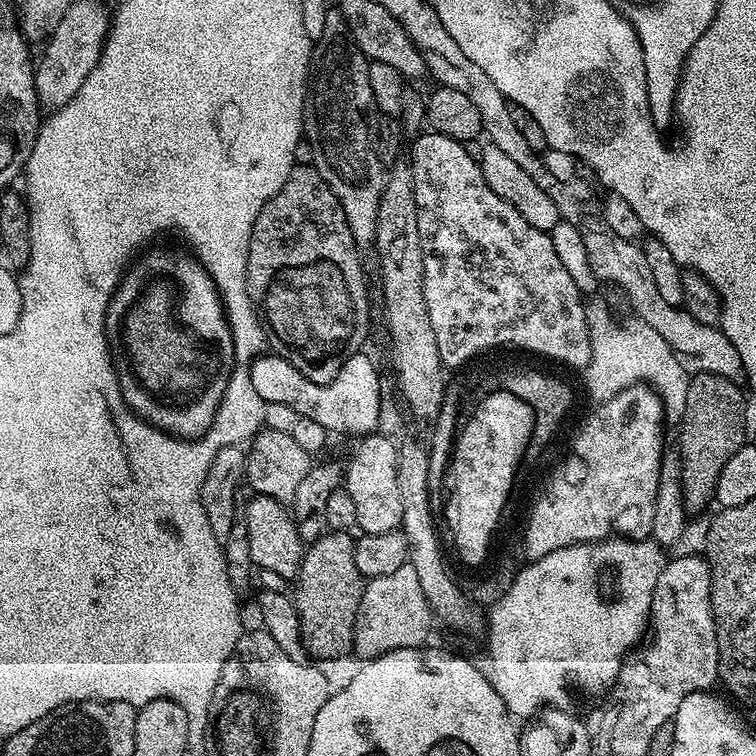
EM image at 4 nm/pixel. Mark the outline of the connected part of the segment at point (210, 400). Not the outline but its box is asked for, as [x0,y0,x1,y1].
[108,252,236,438]

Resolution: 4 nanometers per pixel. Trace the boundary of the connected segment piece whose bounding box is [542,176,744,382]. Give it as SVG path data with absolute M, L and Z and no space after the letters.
M555 176L552 177L552 184L548 184L548 188L542 190L553 199L561 221L572 224L582 235L589 264L597 281L609 280L624 291L635 318L662 336L684 370L692 376L718 374L722 378L730 378L737 382L744 380L744 367L742 360L738 358L738 350L734 350L734 342L730 342L730 338L726 338L726 334L721 332L719 327L702 325L683 307L670 306L670 302L665 302L661 298L658 289L654 286L654 277L646 262L643 247L635 240L618 238L618 234L614 234L614 230L606 226L604 206L599 195L596 197L588 189L587 184L580 180L562 181L556 180Z

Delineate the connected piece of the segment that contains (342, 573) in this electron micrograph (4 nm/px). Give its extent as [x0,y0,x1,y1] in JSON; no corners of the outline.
[294,530,366,661]

